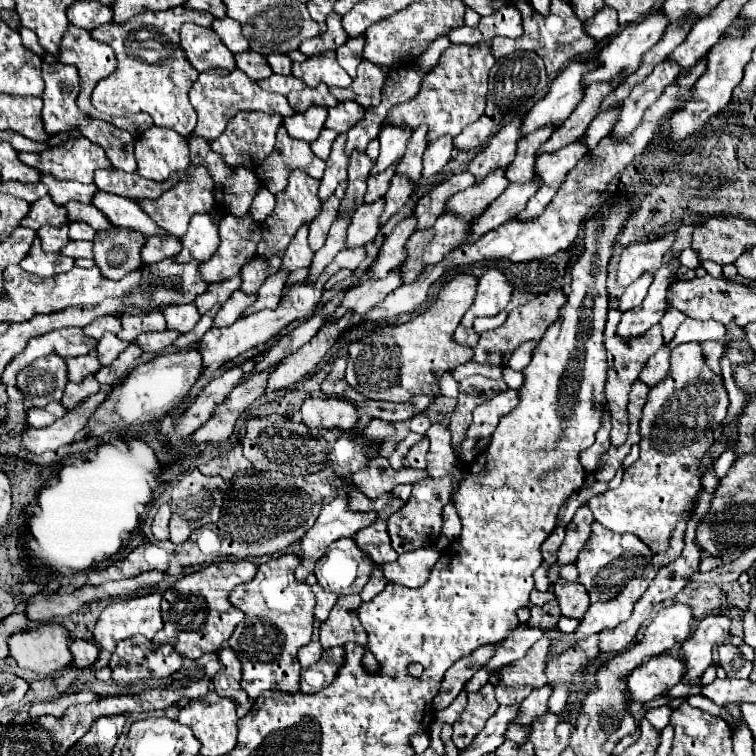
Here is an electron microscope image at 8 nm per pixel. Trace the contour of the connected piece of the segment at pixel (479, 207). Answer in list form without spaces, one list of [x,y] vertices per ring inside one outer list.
[[[497,170],[489,174],[481,184],[469,186],[463,192],[457,192],[449,198],[445,204],[445,212],[457,212],[461,220],[473,220],[477,218],[505,188],[509,186],[505,172]]]

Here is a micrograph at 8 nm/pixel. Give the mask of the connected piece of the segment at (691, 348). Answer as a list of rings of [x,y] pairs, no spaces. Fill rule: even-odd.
[[[689,342],[673,348],[667,378],[649,390],[647,404],[643,406],[639,460],[627,468],[619,488],[589,500],[587,506],[595,522],[613,532],[637,534],[653,554],[665,552],[673,528],[685,520],[685,512],[689,512],[689,504],[693,504],[693,496],[699,492],[701,478],[697,466],[709,444],[713,444],[713,430],[725,418],[727,408],[725,386],[705,366],[699,344]]]

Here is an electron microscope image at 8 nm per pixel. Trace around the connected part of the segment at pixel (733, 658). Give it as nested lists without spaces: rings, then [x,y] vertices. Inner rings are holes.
[[[733,644],[719,646],[719,660],[729,678],[749,678],[751,662],[745,660],[741,650]]]

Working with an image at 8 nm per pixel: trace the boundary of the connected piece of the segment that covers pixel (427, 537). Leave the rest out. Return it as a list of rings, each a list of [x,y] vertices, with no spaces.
[[[451,476],[425,478],[417,484],[413,484],[413,492],[411,492],[409,502],[399,510],[399,514],[403,514],[403,516],[391,516],[387,520],[391,546],[397,554],[435,543],[441,534],[441,510],[445,504],[451,502],[451,494],[453,494],[453,478]]]

